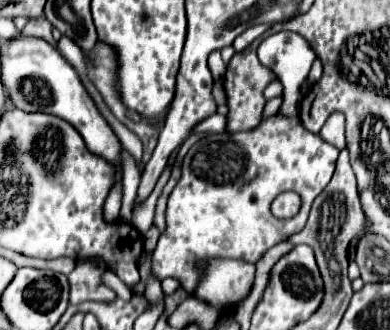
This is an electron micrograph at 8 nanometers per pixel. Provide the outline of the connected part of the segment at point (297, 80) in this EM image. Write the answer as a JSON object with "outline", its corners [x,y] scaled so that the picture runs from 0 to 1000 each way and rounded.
{"outline":[[[715,97],[715,103],[695,103],[690,115],[679,115],[664,133],[659,170],[664,170],[664,188],[674,200],[685,200],[721,242],[721,255],[726,255],[726,321],[721,321],[721,345],[731,345],[731,352],[762,352],[767,303],[772,303],[767,267],[772,267],[772,255],[782,248],[782,236],[792,224],[792,206],[797,206],[797,194],[808,182],[808,158],[792,145],[787,121],[777,121],[767,103]]]}

